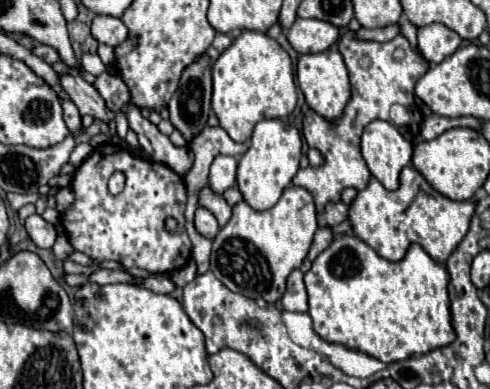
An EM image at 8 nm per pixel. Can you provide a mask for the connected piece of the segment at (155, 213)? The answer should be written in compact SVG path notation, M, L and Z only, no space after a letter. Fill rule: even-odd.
M103 143L77 167L71 191L75 193L75 201L59 217L73 249L97 261L121 261L125 269L137 267L147 273L173 273L189 261L191 241L183 217L187 189L183 177L165 165L131 155L119 145ZM113 171L127 175L125 189L119 195L111 195L107 189ZM167 217L177 219L177 233L165 231Z

